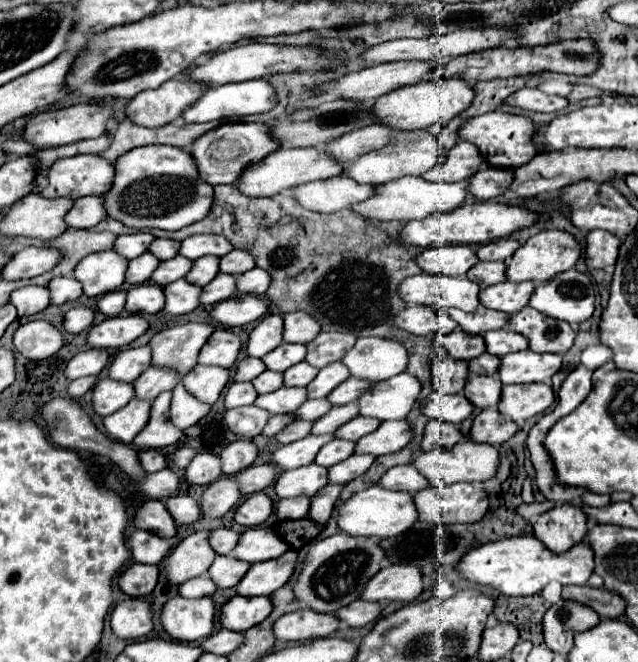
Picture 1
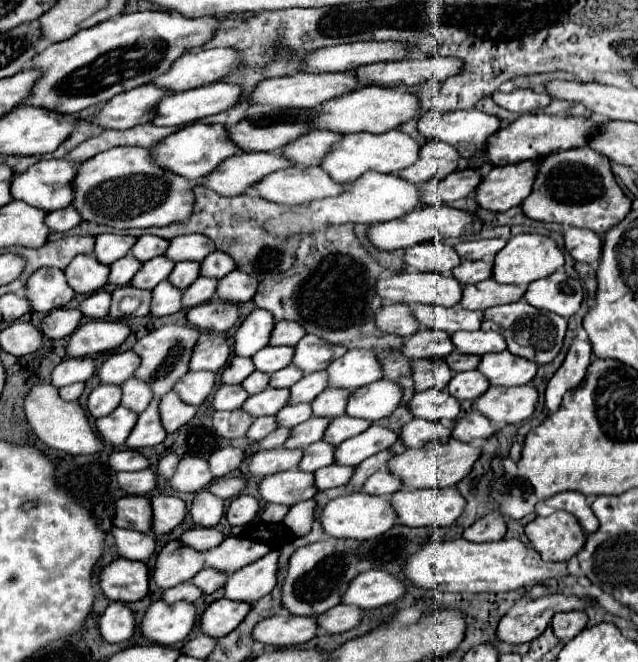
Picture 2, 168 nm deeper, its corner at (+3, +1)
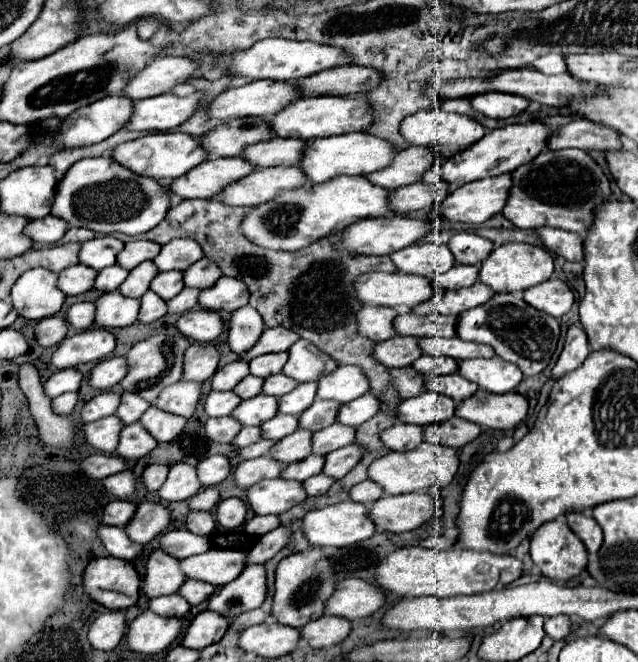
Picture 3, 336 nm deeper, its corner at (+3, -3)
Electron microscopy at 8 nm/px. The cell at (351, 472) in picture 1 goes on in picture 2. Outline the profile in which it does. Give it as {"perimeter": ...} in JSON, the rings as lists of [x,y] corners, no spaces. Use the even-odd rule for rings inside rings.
{"perimeter":[[[330,464],[330,466],[314,472],[314,482],[316,482],[318,490],[328,490],[328,488],[344,486],[352,478],[352,474],[354,474],[354,468]]]}

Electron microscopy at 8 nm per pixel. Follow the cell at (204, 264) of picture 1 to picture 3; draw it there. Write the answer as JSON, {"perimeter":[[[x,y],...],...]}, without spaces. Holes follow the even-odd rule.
{"perimeter":[[[170,270],[170,272],[160,272],[154,282],[150,284],[150,290],[154,290],[158,296],[162,296],[164,300],[174,298],[176,294],[180,294],[184,288],[184,274],[178,270]]]}

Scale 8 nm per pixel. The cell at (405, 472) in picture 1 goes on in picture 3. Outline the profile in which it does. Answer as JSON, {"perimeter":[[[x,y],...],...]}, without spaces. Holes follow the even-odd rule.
{"perimeter":[[[364,480],[360,484],[356,484],[352,490],[350,490],[350,500],[354,502],[364,502],[364,504],[370,504],[370,502],[376,502],[378,498],[384,496],[384,490],[374,482],[374,480]]]}

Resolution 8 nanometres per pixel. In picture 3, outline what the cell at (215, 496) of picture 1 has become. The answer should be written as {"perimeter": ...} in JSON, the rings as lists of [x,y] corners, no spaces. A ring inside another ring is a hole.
{"perimeter":[[[192,510],[188,514],[188,520],[186,520],[186,528],[194,534],[202,534],[202,536],[208,536],[212,530],[214,530],[214,516],[212,512],[202,512],[202,510]]]}

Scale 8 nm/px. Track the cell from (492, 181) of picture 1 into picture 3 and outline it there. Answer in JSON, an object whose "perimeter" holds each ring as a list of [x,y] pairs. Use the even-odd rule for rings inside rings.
{"perimeter":[[[416,182],[406,188],[394,190],[394,196],[390,196],[390,204],[396,214],[408,214],[414,210],[424,210],[432,208],[440,200],[444,200],[452,190],[452,184],[448,182],[438,182],[438,184],[426,184],[426,182]]]}

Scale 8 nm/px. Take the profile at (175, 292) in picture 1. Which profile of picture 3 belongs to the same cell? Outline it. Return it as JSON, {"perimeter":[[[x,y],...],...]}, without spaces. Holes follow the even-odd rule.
{"perimeter":[[[148,290],[148,292],[140,298],[140,302],[142,302],[140,316],[138,316],[140,322],[156,322],[156,320],[160,320],[162,316],[166,316],[166,312],[168,312],[166,300],[162,300],[162,298],[160,298],[156,292],[152,292],[152,290]]]}

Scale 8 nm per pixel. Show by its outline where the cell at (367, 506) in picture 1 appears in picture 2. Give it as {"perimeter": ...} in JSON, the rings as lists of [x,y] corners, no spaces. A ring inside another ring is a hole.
{"perimeter":[[[354,492],[348,496],[340,496],[330,500],[322,514],[320,514],[320,524],[324,534],[332,536],[332,538],[354,538],[354,540],[370,540],[376,538],[380,534],[384,534],[386,530],[390,530],[396,522],[396,514],[390,506],[390,502],[382,496],[370,496],[364,492]]]}

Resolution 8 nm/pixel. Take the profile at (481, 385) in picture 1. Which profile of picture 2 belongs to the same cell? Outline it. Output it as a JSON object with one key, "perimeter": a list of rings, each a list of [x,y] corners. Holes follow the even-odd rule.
{"perimeter":[[[478,370],[454,374],[448,382],[448,392],[458,400],[474,400],[476,396],[482,396],[488,388],[488,380]]]}

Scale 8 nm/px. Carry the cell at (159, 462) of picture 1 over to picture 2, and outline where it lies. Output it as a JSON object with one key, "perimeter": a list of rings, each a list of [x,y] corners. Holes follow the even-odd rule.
{"perimeter":[[[114,450],[108,458],[108,466],[116,472],[120,470],[144,470],[148,468],[148,460],[136,450]]]}

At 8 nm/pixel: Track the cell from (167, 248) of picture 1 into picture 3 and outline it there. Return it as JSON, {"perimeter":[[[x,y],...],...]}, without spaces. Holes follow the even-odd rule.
{"perimeter":[[[136,240],[128,242],[124,250],[118,254],[118,264],[126,270],[132,270],[136,264],[142,264],[146,260],[154,260],[160,252],[160,246],[150,240]]]}

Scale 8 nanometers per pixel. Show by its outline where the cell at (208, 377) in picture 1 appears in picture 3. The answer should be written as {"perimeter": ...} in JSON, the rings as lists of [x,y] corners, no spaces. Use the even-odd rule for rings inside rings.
{"perimeter":[[[180,380],[178,384],[172,384],[170,388],[166,388],[162,392],[154,406],[162,408],[166,412],[190,418],[196,410],[196,404],[200,402],[200,396],[202,396],[202,384],[200,382]]]}

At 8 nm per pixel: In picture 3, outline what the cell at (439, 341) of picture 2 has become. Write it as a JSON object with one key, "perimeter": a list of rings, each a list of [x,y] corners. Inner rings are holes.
{"perimeter":[[[394,336],[386,342],[376,344],[374,348],[374,358],[382,362],[388,368],[400,368],[400,366],[410,366],[414,360],[400,360],[400,358],[420,358],[424,350],[418,344],[420,340],[414,336]]]}

